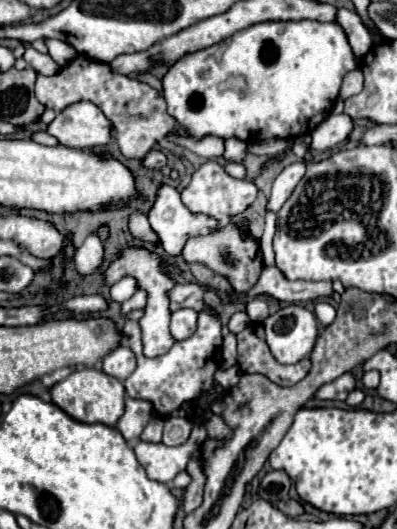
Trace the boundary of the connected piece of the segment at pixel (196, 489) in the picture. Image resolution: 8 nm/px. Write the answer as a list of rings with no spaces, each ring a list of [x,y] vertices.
[[[190,460],[186,470],[192,474],[192,482],[186,488],[186,494],[184,494],[184,500],[182,500],[182,508],[186,513],[190,513],[202,504],[206,476],[204,476],[202,466],[200,466],[198,460]]]

